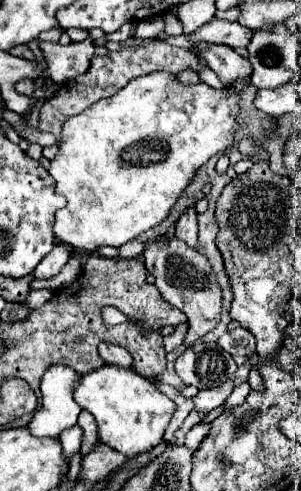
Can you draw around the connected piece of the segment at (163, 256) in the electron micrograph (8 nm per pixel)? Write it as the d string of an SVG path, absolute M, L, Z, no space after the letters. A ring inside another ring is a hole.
M164 235L146 239L142 257L144 257L148 273L152 273L156 277L156 287L162 293L162 297L170 305L174 305L186 313L190 329L184 337L184 347L190 347L192 343L196 343L198 337L202 337L204 333L214 329L218 319L220 319L222 289L220 289L220 285L212 273L208 259L202 253L198 253L196 249L188 247L178 237L164 239Z

